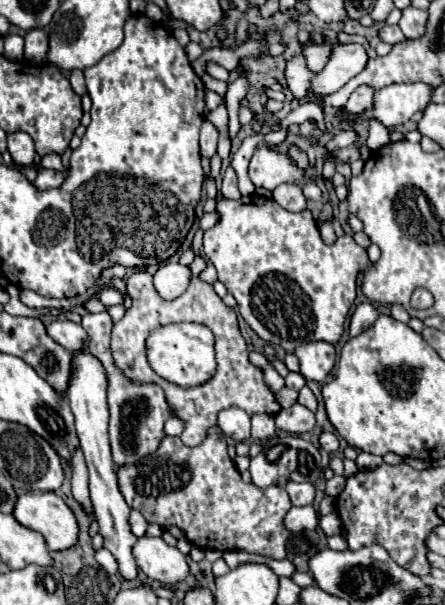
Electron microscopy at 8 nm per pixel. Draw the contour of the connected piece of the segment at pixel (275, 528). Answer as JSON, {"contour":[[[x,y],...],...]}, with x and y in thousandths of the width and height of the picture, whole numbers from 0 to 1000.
{"contour":[[[467,717],[458,731],[436,740],[409,734],[400,721],[373,721],[360,731],[360,740],[342,754],[315,760],[315,767],[270,770],[261,777],[261,790],[288,836],[315,843],[328,863],[360,866],[369,873],[400,869],[404,876],[413,876],[418,889],[454,909],[548,909],[616,926],[643,922],[643,896],[652,889],[652,879],[638,869],[638,853],[656,840],[647,813],[629,803],[607,803],[589,810],[571,800],[548,800],[539,780],[508,747],[508,727],[499,717]]]}

